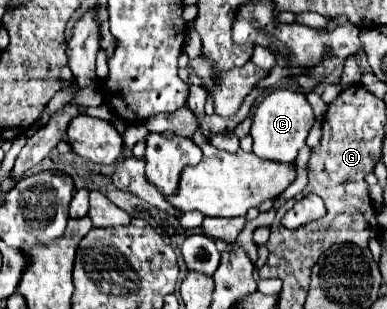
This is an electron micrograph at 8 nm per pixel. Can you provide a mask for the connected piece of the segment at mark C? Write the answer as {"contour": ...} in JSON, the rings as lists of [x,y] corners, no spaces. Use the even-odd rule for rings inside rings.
{"contour":[[[277,88],[265,94],[257,106],[255,120],[251,126],[253,136],[253,154],[265,160],[275,162],[293,162],[297,158],[297,152],[305,146],[305,138],[315,124],[313,108],[307,102],[303,92],[295,92],[289,88]]]}

